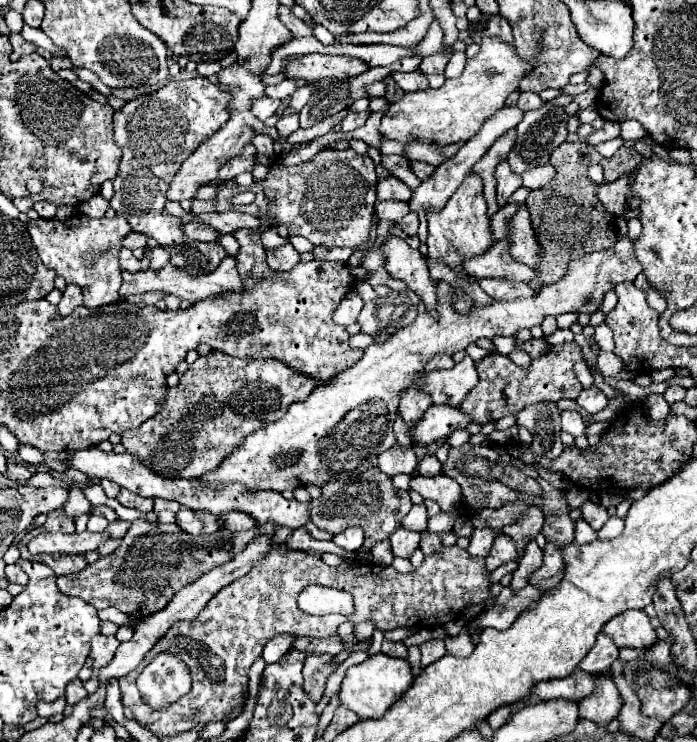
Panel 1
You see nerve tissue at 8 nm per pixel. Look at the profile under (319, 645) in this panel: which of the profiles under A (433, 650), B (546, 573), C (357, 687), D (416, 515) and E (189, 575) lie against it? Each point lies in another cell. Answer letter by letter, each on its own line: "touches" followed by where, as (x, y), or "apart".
A: apart
B: apart
C: apart
D: apart
E: apart

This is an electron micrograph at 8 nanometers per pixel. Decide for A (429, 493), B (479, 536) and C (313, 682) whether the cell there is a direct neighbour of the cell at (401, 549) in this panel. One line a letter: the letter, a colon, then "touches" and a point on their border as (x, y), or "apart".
A: apart
B: apart
C: apart

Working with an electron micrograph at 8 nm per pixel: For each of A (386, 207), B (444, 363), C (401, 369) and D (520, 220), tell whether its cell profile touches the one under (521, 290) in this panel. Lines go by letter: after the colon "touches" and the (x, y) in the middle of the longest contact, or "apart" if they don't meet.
A: apart
B: apart
C: touches (518, 297)
D: apart

